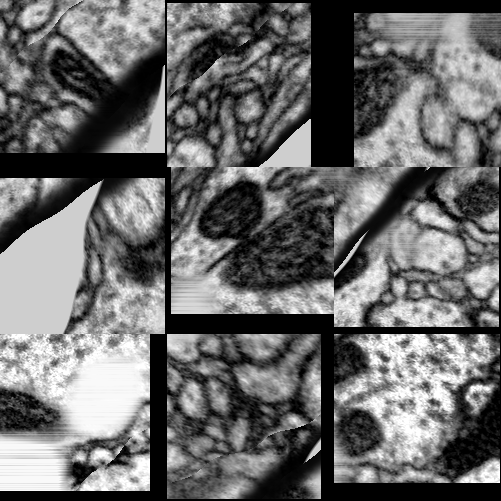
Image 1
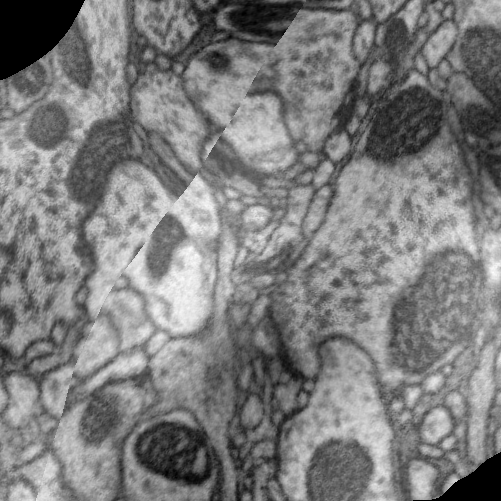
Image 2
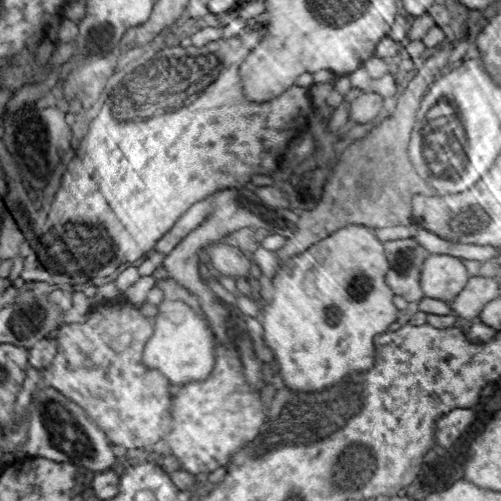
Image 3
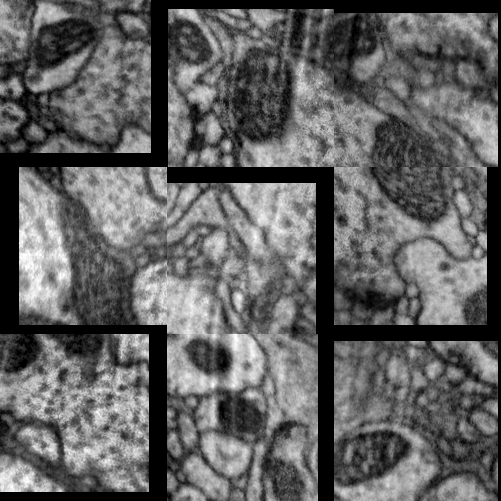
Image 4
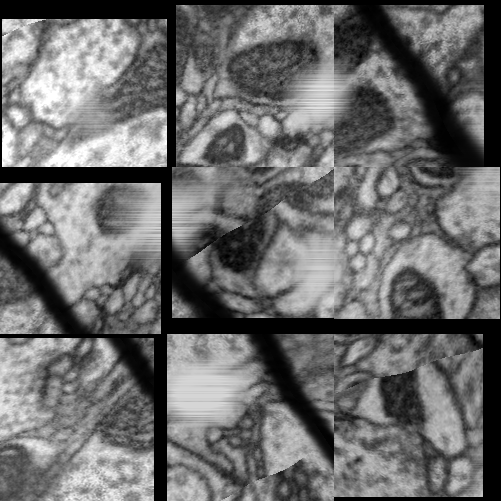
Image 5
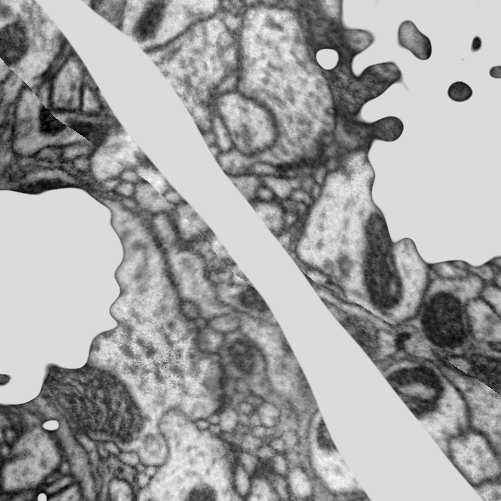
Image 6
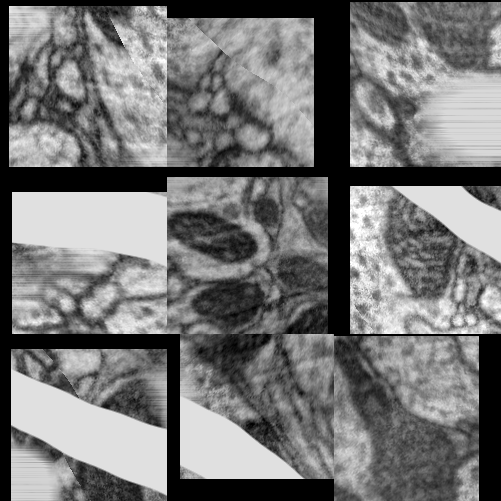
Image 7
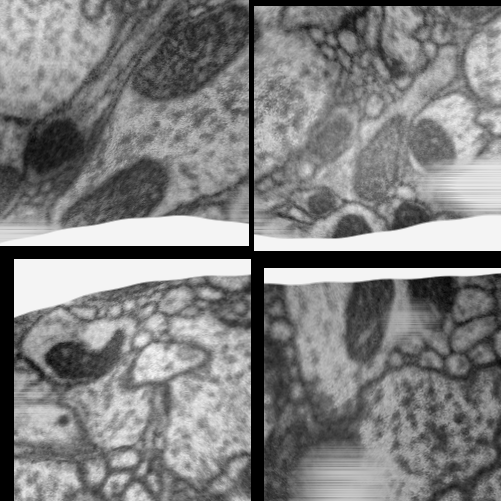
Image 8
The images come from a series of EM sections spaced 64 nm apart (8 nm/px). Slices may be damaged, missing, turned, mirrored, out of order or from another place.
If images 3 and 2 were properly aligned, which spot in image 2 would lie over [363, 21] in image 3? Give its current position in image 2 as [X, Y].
[302, 472]

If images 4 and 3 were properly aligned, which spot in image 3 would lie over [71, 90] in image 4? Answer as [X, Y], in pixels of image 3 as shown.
[112, 422]

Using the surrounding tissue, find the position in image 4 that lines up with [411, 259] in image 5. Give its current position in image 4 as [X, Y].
[408, 453]

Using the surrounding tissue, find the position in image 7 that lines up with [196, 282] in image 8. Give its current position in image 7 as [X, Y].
[73, 43]

